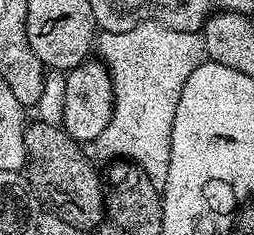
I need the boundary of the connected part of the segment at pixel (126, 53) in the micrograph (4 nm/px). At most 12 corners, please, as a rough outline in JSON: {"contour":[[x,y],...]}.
{"contour":[[101,32],[113,117],[95,141],[164,185],[200,32]]}

